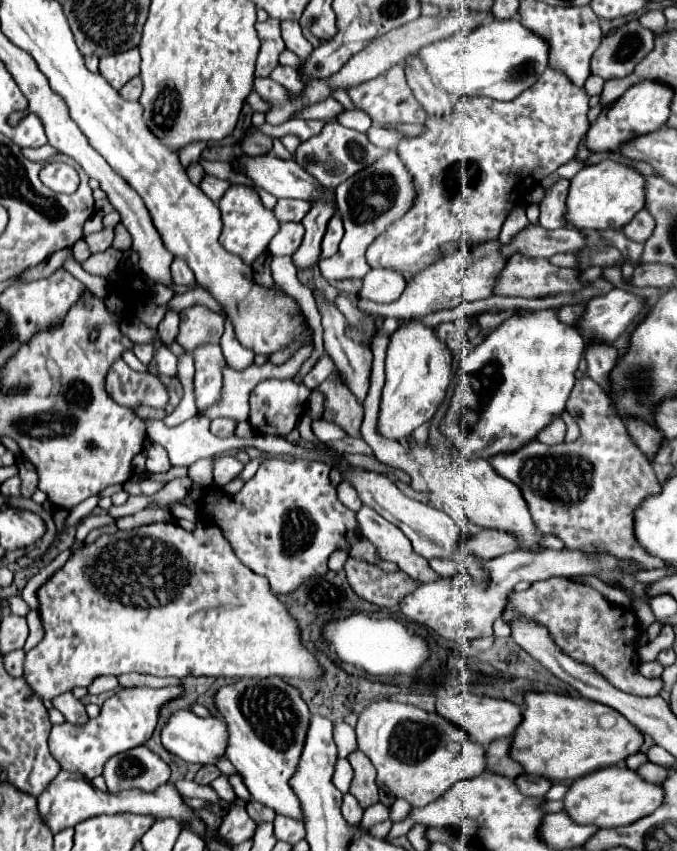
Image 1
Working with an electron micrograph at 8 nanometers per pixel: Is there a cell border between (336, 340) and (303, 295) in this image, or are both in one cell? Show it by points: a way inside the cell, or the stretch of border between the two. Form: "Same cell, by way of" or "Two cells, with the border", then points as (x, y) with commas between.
Two cells, with the border (313, 292), (320, 317), (322, 317), (326, 353)

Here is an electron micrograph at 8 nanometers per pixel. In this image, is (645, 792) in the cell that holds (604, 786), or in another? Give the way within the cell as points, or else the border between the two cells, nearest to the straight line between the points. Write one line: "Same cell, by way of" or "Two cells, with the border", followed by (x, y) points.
Same cell, by way of (625, 789)

